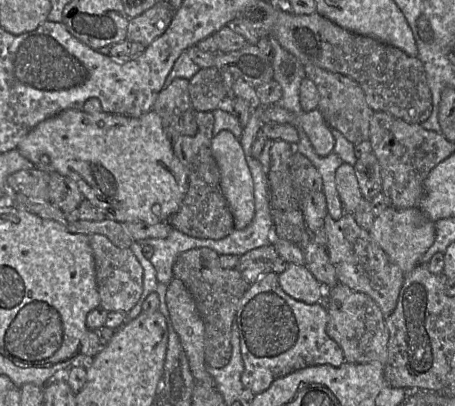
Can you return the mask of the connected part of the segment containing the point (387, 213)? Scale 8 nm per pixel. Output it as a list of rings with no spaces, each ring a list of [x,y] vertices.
[[[387,207],[375,217],[369,232],[389,260],[399,266],[405,274],[411,272],[420,263],[436,237],[435,222],[430,220],[419,207],[408,209]]]

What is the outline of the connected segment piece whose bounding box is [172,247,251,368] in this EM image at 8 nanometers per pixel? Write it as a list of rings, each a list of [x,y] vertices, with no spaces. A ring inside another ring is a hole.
[[[207,247],[190,249],[177,256],[172,269],[174,278],[184,283],[195,300],[205,326],[205,360],[214,368],[223,368],[230,361],[232,323],[236,319],[238,304],[251,285],[237,269],[222,268],[219,257]]]

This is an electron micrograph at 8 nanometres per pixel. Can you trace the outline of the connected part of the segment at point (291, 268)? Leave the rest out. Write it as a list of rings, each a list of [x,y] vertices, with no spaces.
[[[288,263],[278,281],[285,293],[307,304],[318,303],[324,296],[325,288],[306,265]]]

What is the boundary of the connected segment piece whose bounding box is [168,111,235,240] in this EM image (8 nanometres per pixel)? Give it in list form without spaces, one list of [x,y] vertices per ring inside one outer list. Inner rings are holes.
[[[212,112],[195,113],[198,131],[194,136],[180,136],[172,142],[177,158],[188,175],[188,191],[180,209],[169,223],[176,230],[194,238],[220,240],[233,232],[234,220],[220,188],[220,172],[212,154],[214,115]]]

